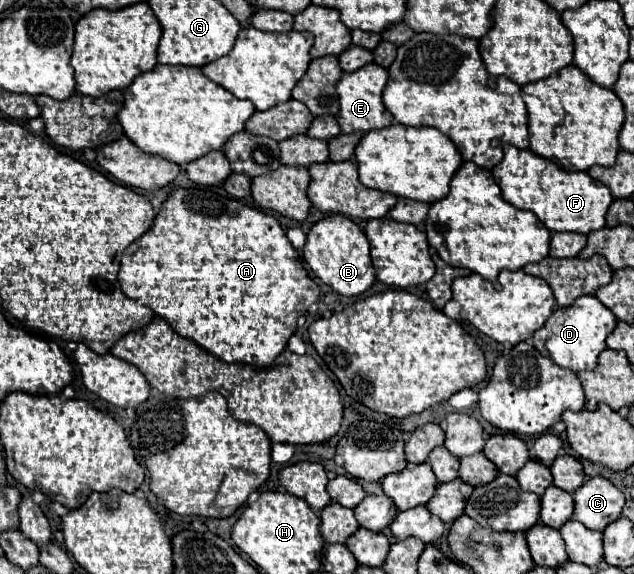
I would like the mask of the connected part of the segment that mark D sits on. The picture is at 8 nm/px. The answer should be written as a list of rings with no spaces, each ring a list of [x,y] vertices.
[[[580,296],[572,306],[556,308],[546,326],[534,332],[534,348],[538,348],[542,356],[552,358],[562,368],[570,368],[574,372],[588,370],[596,366],[598,354],[606,348],[604,340],[614,330],[614,326],[616,316],[596,296]]]

